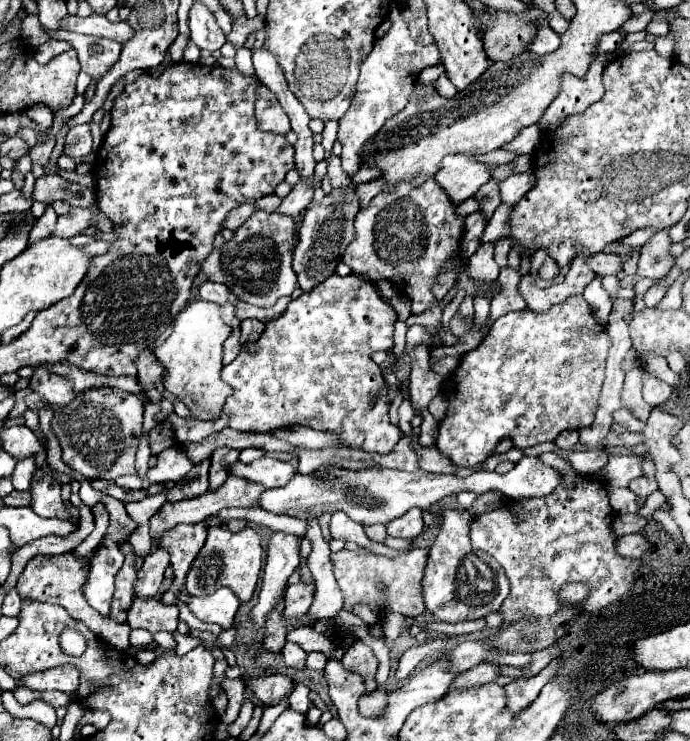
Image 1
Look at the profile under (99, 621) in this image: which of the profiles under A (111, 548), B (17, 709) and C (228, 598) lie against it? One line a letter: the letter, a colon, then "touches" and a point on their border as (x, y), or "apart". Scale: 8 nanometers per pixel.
A: touches (84, 593)
B: apart
C: apart

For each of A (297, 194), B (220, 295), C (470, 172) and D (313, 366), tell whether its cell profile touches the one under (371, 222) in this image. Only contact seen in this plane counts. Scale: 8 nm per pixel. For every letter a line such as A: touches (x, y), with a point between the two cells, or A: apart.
A: apart
B: apart
C: touches (444, 192)
D: touches (364, 277)

